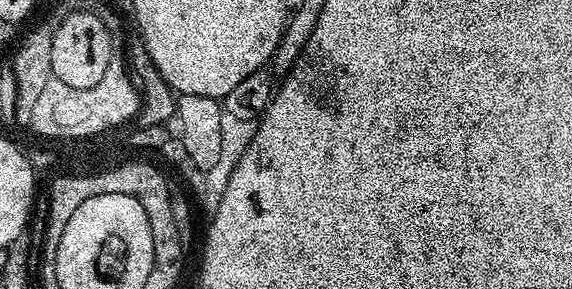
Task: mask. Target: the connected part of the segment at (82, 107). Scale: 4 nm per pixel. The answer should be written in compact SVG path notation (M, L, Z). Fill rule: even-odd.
M124 55L118 59L110 57L110 65L106 65L106 73L102 73L102 81L98 81L98 85L90 85L90 89L73 89L71 85L66 85L66 81L54 78L46 81L41 96L34 101L33 119L36 127L49 135L81 135L104 127L115 132L127 119L135 120L141 107L141 92L129 68L120 71L124 63Z

